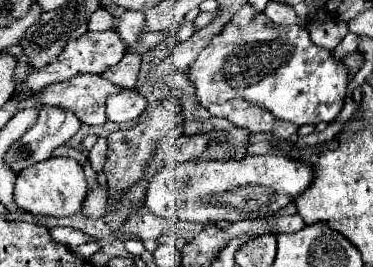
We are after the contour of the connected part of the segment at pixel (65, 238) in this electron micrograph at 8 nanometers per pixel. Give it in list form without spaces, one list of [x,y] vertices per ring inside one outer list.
[[[55,226],[55,228],[47,228],[47,230],[49,230],[49,236],[51,236],[55,242],[65,244],[65,246],[69,246],[71,250],[77,248],[77,246],[81,246],[81,244],[85,244],[85,242],[93,242],[93,238],[85,236],[85,234],[79,232],[79,230],[73,230],[73,228]]]

